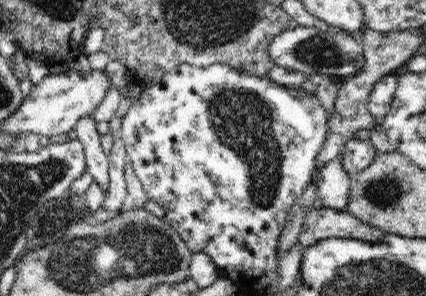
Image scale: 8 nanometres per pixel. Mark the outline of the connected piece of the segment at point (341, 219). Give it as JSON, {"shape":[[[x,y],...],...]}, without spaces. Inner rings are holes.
{"shape":[[[323,206],[320,210],[312,208],[307,214],[299,239],[304,248],[329,238],[379,241],[385,235],[381,229],[367,225],[349,211],[337,211]]]}

